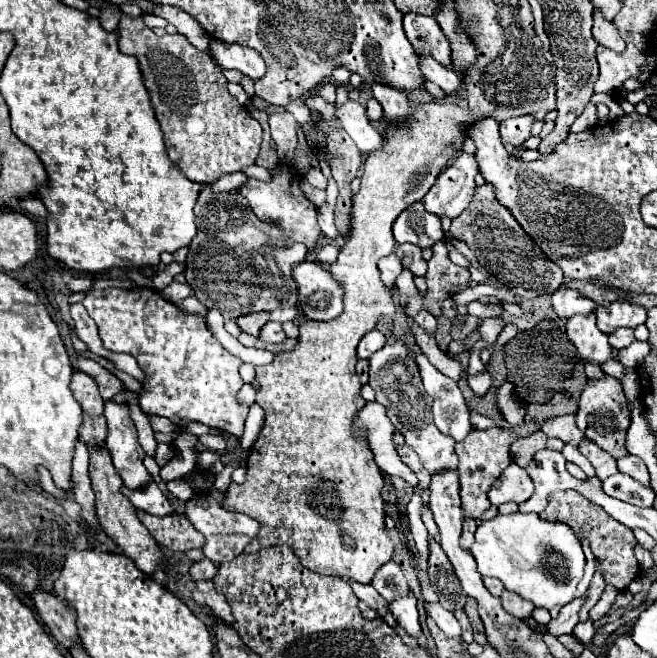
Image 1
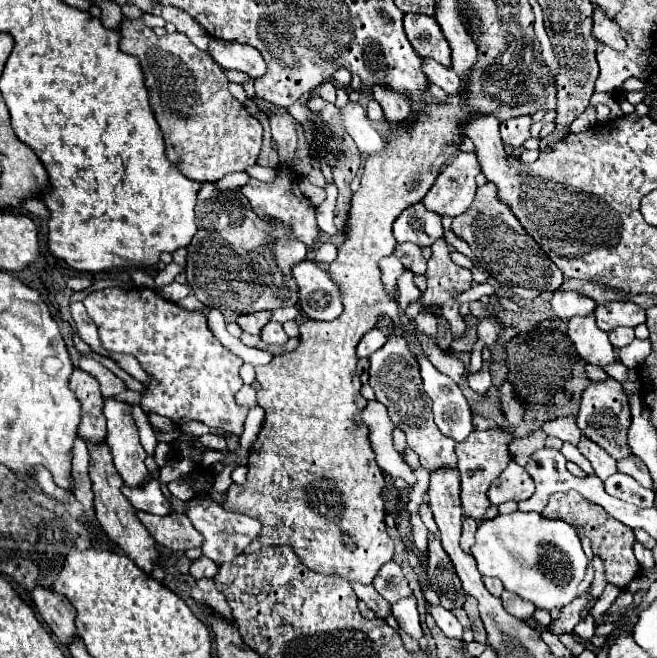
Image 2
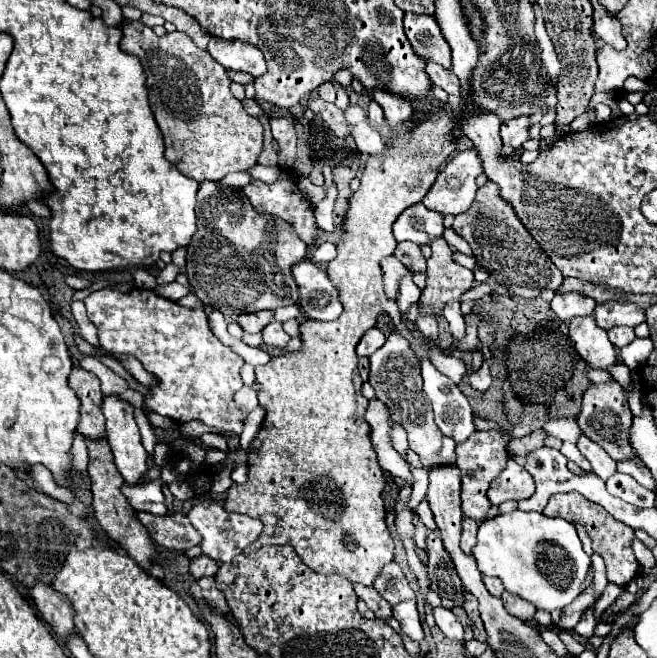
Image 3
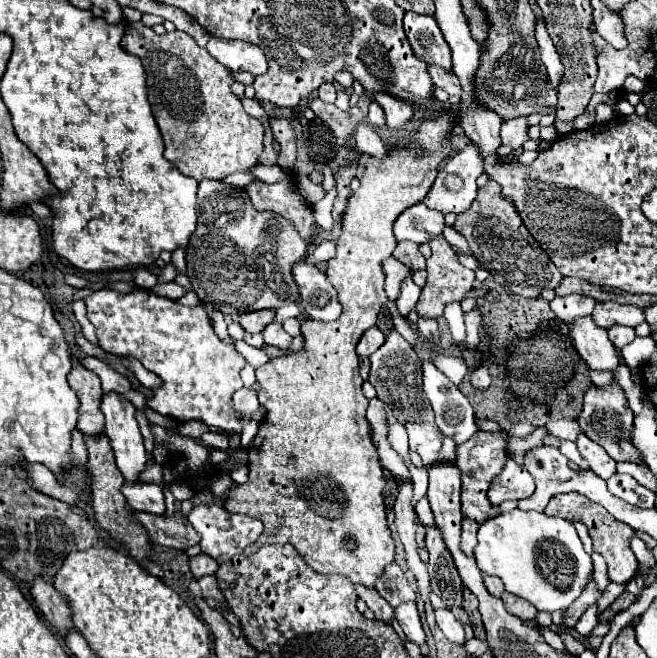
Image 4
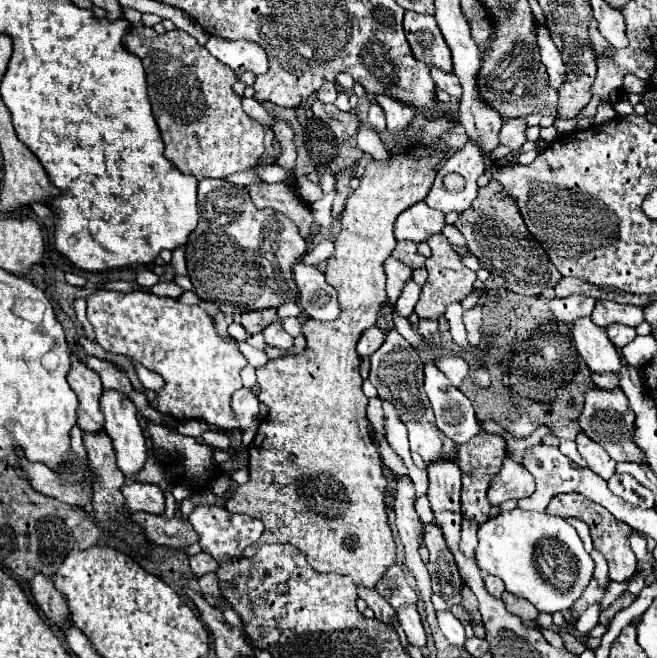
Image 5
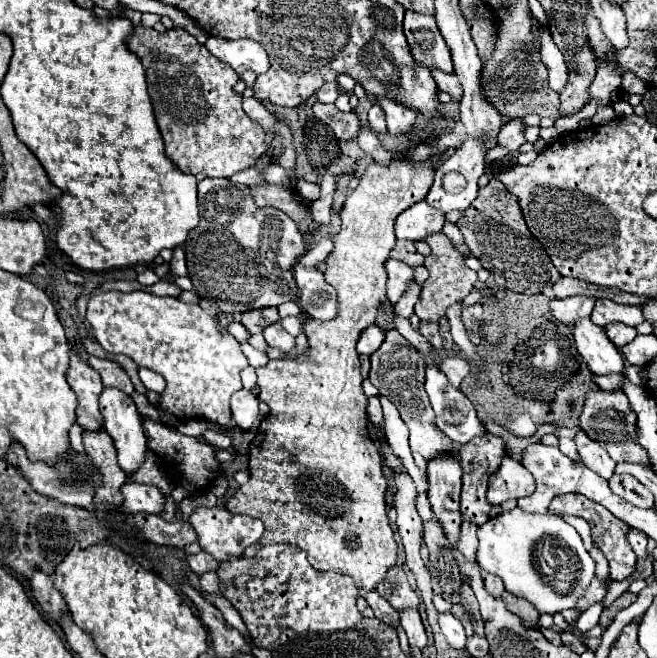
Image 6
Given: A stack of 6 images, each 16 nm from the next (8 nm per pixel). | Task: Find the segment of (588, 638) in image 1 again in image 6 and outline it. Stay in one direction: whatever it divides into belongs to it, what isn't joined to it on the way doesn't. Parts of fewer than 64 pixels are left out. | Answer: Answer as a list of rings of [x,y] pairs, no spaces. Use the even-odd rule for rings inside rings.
[[[594,604],[594,606],[590,606],[590,608],[578,618],[578,622],[576,622],[576,630],[580,630],[582,634],[588,632],[588,630],[592,630],[592,628],[598,624],[598,620],[600,620],[602,610],[604,610],[602,604]]]

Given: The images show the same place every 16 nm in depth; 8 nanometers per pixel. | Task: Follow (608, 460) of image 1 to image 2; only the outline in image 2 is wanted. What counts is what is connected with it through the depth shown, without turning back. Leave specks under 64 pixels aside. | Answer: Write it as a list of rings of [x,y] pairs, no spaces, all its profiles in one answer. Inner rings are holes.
[[[582,438],[578,444],[578,450],[590,460],[590,464],[594,466],[596,476],[600,480],[606,480],[608,476],[616,474],[616,460],[606,450],[602,450],[598,444],[594,444],[592,440]]]

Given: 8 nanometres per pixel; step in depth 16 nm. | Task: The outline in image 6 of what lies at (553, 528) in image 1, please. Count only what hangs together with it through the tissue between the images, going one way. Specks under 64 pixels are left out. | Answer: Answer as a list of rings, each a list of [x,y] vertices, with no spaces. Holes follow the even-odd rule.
[[[514,508],[482,524],[478,528],[478,540],[480,540],[476,550],[478,566],[488,574],[500,576],[508,592],[532,602],[538,612],[554,614],[566,608],[574,608],[576,600],[584,594],[590,580],[594,578],[594,560],[584,550],[580,534],[560,516],[524,512],[520,508]],[[536,548],[540,548],[540,554],[550,554],[550,566],[556,568],[558,572],[572,572],[572,590],[568,594],[556,592],[542,580],[540,572],[534,566]]]

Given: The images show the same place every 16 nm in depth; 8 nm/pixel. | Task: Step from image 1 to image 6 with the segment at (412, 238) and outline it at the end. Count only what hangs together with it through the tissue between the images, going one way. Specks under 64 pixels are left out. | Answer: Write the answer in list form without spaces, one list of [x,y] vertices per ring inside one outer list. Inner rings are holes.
[[[424,200],[410,206],[396,218],[396,238],[398,240],[426,240],[430,234],[440,232],[444,226],[444,212],[430,208]]]

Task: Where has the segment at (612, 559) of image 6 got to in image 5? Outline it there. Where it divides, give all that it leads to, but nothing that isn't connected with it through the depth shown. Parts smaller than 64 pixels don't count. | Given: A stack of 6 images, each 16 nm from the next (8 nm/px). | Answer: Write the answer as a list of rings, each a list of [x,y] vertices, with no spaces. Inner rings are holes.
[[[558,494],[550,500],[548,508],[546,508],[546,514],[552,514],[552,516],[560,516],[560,518],[580,518],[588,524],[590,528],[590,536],[592,536],[592,542],[594,542],[594,548],[598,552],[602,552],[602,556],[606,558],[608,562],[608,576],[610,580],[614,582],[626,582],[630,580],[630,576],[634,576],[636,572],[636,556],[630,548],[630,534],[632,534],[632,528],[628,528],[624,522],[616,520],[608,510],[604,510],[600,504],[596,502],[590,502],[586,496],[580,496],[580,494]]]

